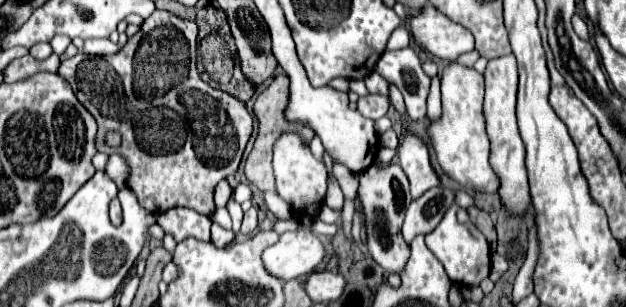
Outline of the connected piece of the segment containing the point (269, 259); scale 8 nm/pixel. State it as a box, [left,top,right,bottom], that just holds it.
[264,232,324,280]

